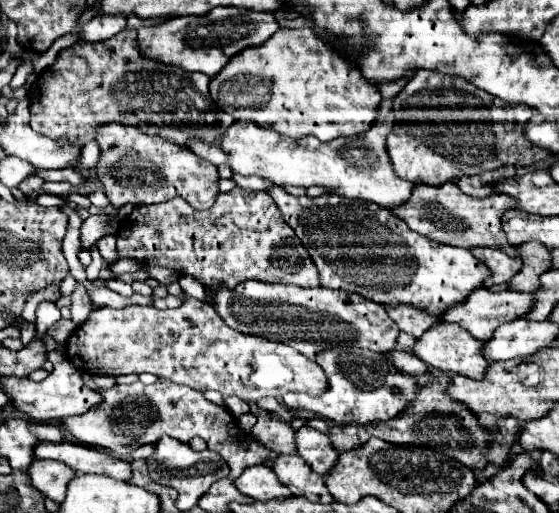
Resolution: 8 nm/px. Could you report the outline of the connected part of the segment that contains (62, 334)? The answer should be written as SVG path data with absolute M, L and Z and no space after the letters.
M60 318L58 322L54 322L54 324L48 328L48 336L52 336L52 338L58 340L58 342L66 342L66 338L70 338L70 330L74 330L72 320Z

